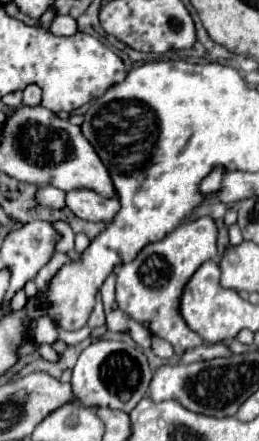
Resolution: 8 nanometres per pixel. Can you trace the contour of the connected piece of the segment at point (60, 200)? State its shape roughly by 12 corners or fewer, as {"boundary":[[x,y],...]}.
{"boundary":[[42,186],[36,192],[40,206],[62,210],[64,190],[54,186]]}

